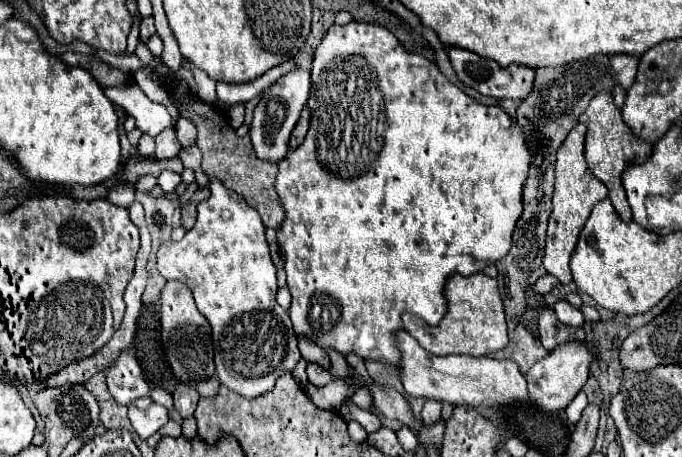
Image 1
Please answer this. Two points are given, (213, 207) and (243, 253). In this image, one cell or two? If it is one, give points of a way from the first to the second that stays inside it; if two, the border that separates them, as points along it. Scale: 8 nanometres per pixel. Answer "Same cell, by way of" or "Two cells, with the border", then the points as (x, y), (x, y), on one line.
Same cell, by way of (236, 209), (242, 239)

